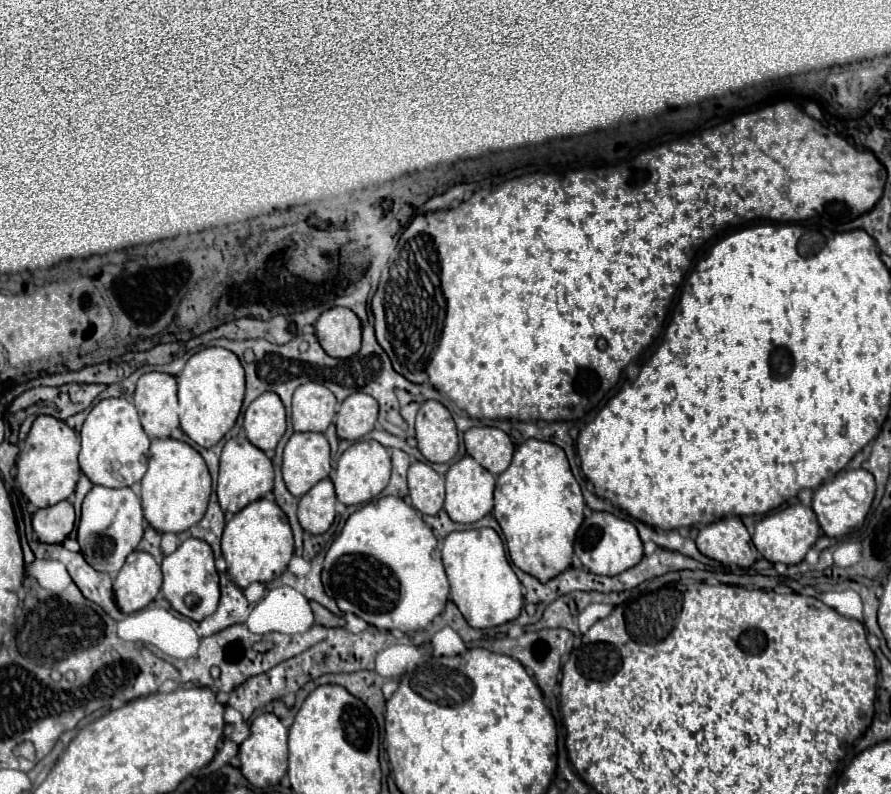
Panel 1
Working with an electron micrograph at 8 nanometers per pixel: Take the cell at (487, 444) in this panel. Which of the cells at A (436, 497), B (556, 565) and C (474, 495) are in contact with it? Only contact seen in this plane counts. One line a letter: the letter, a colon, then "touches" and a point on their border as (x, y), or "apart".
A: apart
B: touches (509, 463)
C: touches (481, 465)

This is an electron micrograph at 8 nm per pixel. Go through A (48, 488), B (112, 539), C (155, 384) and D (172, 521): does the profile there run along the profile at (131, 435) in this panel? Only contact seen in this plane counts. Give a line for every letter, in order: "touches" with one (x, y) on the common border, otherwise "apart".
A: touches (78, 454)
B: touches (108, 487)
C: touches (139, 419)
D: touches (147, 458)

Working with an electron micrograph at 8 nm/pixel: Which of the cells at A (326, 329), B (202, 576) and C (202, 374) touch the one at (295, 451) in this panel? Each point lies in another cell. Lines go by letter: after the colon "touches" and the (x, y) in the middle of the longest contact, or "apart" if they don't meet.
A: apart
B: apart
C: apart

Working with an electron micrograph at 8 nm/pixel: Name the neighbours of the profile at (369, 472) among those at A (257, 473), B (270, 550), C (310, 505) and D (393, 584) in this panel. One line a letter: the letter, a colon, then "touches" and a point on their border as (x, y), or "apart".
A: apart
B: apart
C: touches (334, 488)
D: touches (369, 501)

